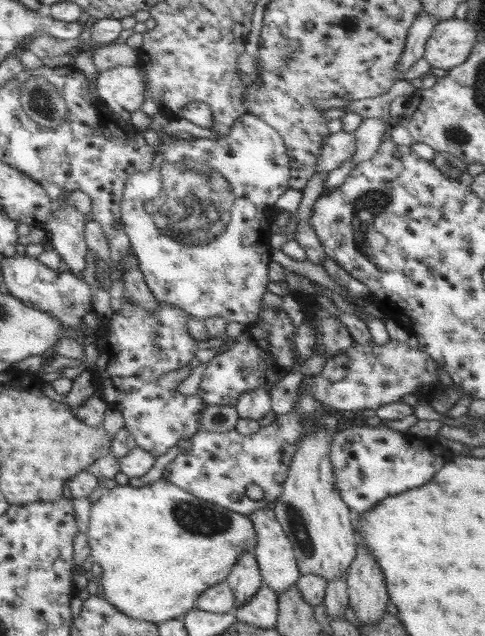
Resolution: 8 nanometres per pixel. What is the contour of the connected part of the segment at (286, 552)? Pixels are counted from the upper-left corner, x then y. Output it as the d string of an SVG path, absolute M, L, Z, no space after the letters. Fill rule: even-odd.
M261 508L250 515L255 521L255 531L259 533L259 543L256 547L256 556L263 574L265 585L271 586L277 595L291 589L302 577L302 571L298 566L298 557L295 555L294 543L286 534L282 523L274 510Z

